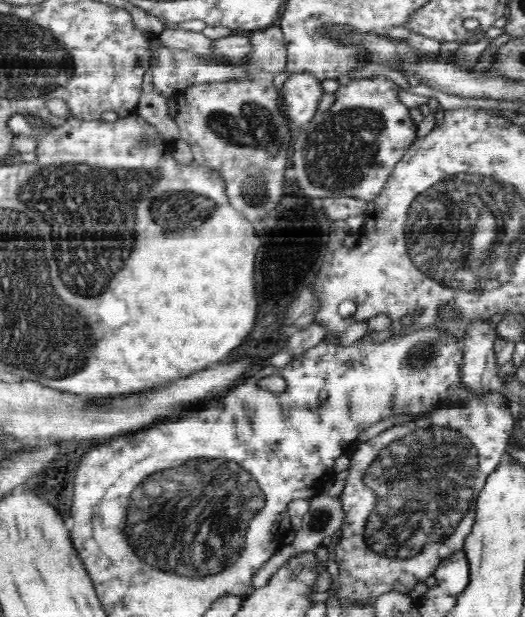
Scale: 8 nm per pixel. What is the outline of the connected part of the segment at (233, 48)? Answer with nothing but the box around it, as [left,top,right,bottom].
[210,33,253,68]

